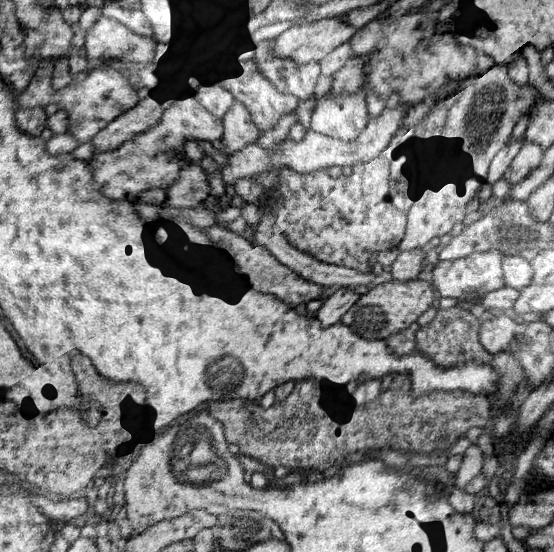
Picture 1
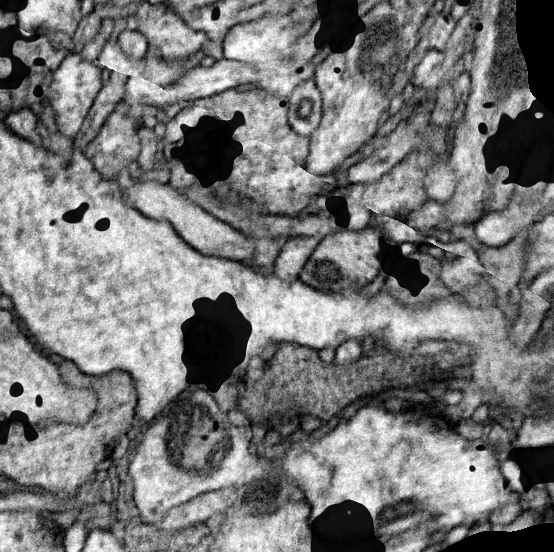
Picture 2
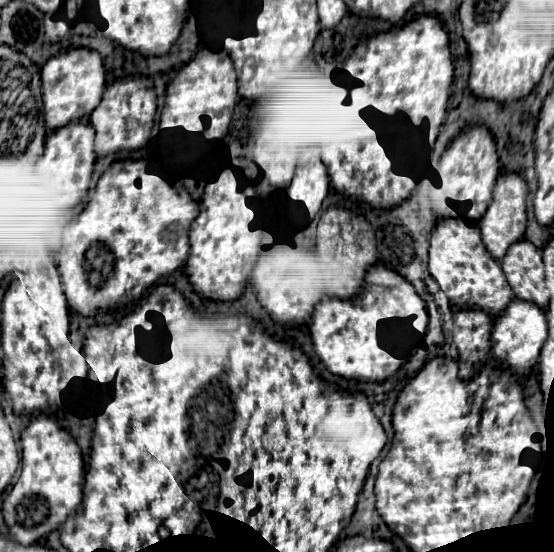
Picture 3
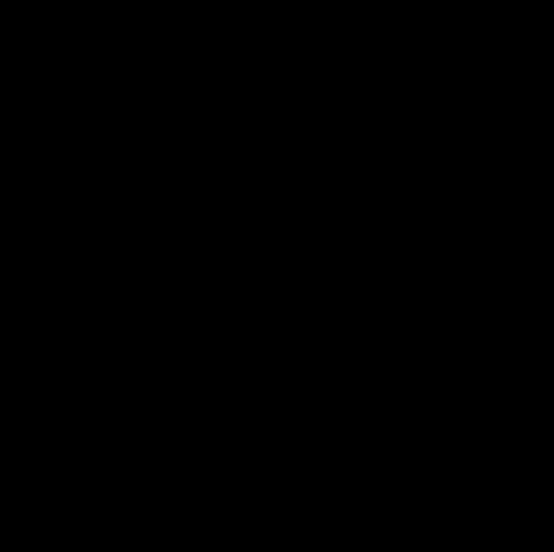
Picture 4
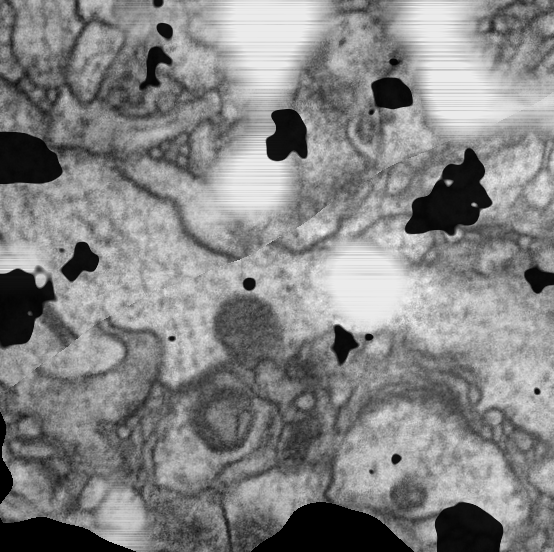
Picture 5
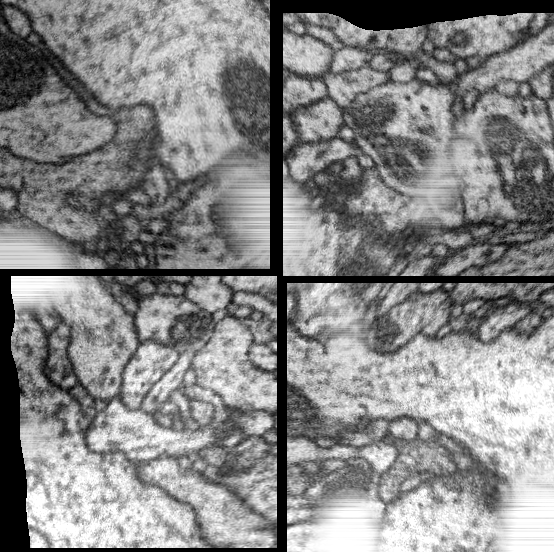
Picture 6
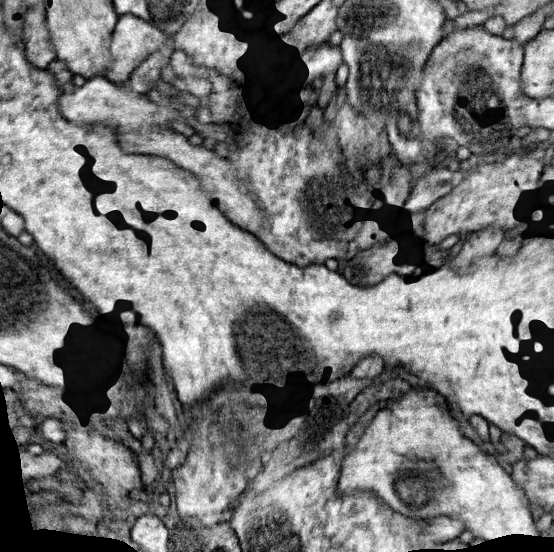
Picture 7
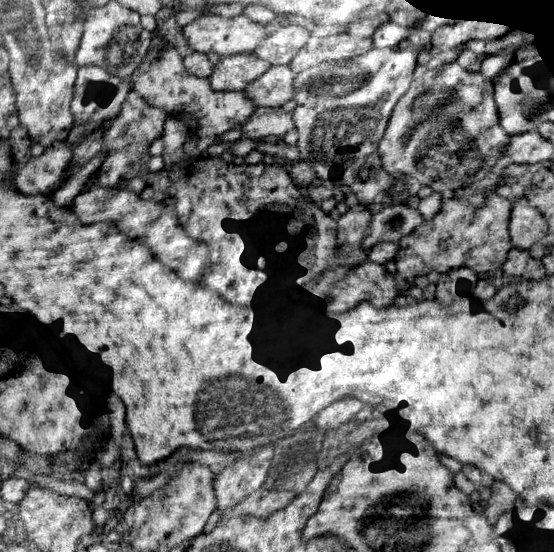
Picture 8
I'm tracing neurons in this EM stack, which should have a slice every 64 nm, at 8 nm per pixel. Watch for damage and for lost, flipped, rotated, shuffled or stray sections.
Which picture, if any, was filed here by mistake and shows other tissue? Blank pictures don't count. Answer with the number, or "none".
3

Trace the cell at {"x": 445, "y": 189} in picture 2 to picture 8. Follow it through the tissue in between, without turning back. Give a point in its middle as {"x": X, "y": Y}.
{"x": 528, "y": 226}

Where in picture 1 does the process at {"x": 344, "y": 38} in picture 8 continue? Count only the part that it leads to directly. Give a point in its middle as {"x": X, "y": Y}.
{"x": 287, "y": 78}

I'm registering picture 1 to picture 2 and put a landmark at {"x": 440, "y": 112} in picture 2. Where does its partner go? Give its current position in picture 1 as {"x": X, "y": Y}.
{"x": 530, "y": 216}

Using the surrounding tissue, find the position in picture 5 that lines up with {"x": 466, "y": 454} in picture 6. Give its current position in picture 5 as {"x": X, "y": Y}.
{"x": 438, "y": 368}

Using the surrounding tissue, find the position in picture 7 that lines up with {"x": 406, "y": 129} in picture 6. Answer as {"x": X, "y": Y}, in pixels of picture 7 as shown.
{"x": 389, "y": 37}

